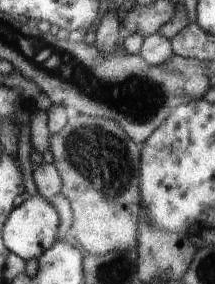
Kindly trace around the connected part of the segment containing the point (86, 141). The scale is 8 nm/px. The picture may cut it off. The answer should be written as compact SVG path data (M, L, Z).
M71 113L66 125L58 133L51 135L49 149L53 153L54 158L52 166L57 168L62 179L61 192L65 194L65 197L69 200L71 209L73 209L73 237L77 240L77 244L81 246L81 250L87 250L89 254L95 254L95 256L105 256L105 254L119 250L132 250L135 248L139 241L137 237L137 222L139 222L139 208L141 208L141 204L139 204L139 192L137 192L137 186L139 186L137 184L139 182L139 148L137 148L137 144L135 144L133 138L113 119Z

